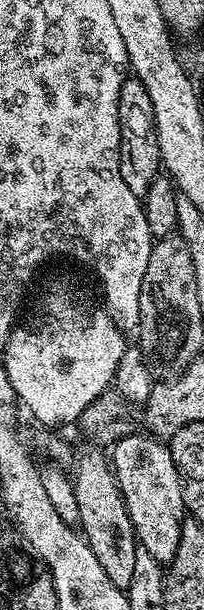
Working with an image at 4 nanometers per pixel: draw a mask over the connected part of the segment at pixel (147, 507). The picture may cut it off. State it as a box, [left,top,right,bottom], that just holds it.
[110,433,186,566]

